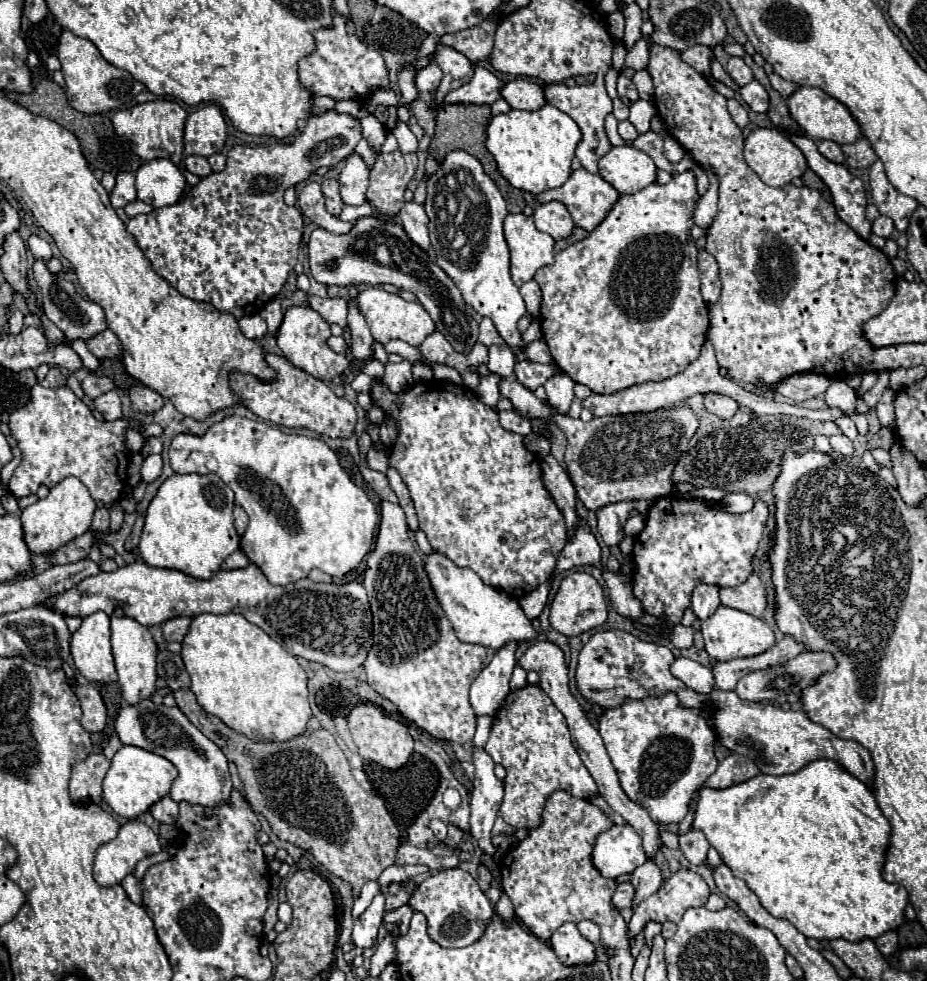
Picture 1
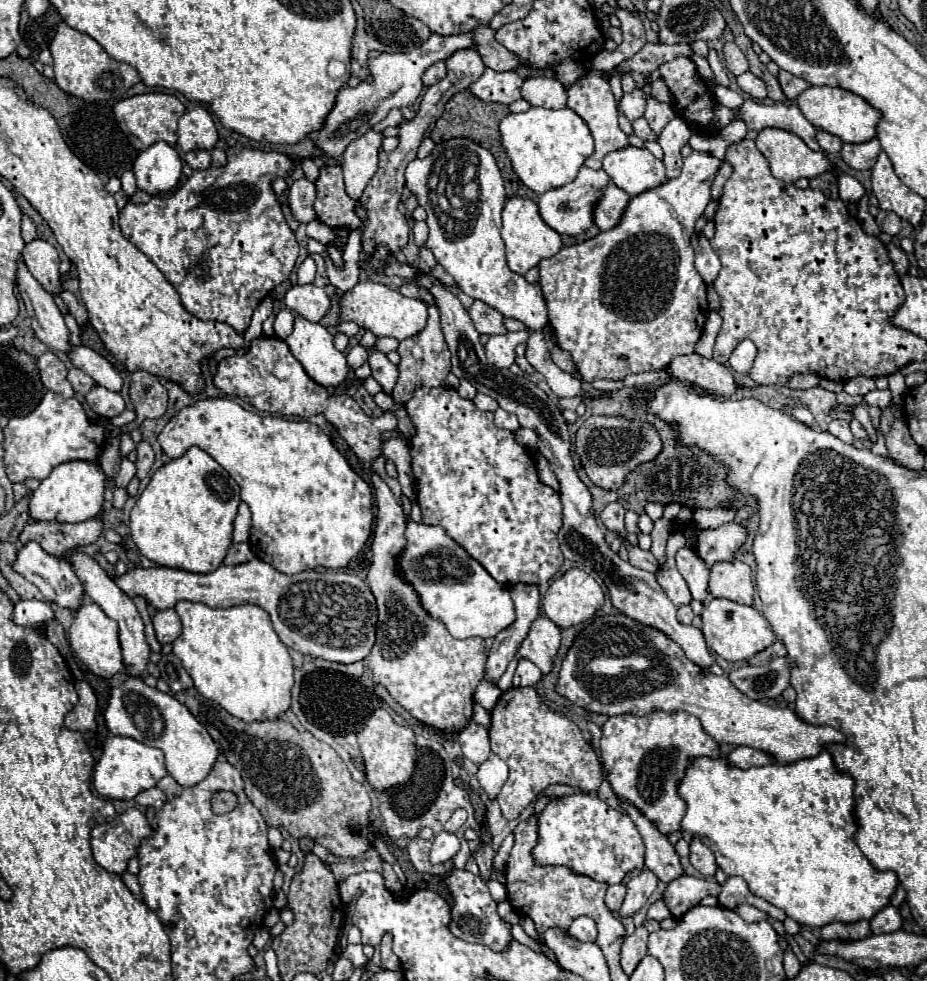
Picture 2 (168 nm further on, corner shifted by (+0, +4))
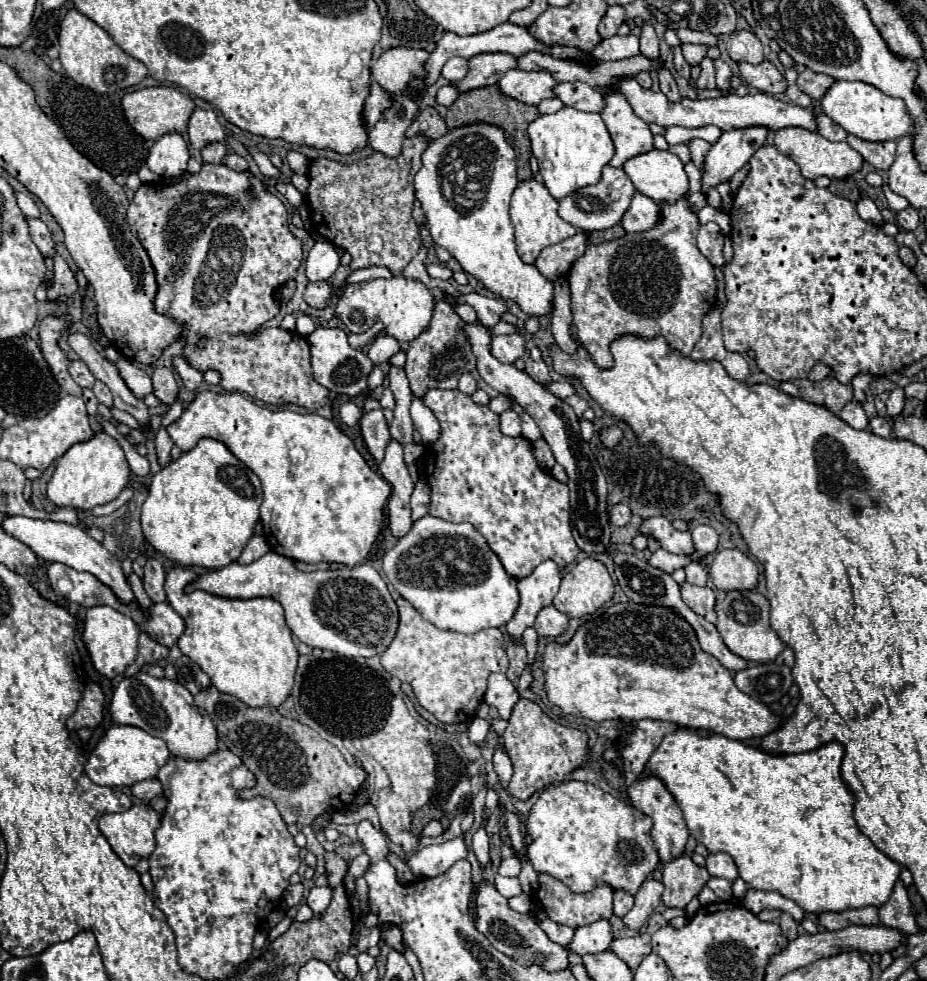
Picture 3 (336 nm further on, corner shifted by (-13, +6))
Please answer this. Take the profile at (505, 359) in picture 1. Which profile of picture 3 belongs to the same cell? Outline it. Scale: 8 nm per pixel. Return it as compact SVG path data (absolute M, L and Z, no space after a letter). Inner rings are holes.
M519 333L491 337L491 355L497 357L501 363L513 363L515 359L523 357L523 353L525 353L525 339Z

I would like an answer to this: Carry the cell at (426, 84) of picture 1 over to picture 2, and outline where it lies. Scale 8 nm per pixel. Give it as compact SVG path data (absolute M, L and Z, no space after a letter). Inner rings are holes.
M438 61L426 69L426 73L422 75L422 83L424 83L424 87L430 87L444 77L446 77L446 65L444 65L444 61Z

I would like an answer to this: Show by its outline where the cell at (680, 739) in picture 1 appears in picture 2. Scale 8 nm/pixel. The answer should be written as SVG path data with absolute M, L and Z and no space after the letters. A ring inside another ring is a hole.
M656 709L642 717L622 713L608 717L602 725L600 761L608 769L612 791L638 807L664 835L680 829L686 801L680 797L678 787L690 763L698 757L718 759L718 743L702 729L694 715L684 711L666 713Z

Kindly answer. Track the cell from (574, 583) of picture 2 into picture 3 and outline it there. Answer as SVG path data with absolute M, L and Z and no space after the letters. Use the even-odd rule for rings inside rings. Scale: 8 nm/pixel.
M583 559L561 579L561 589L553 605L567 617L581 617L597 611L613 597L613 579L597 559Z

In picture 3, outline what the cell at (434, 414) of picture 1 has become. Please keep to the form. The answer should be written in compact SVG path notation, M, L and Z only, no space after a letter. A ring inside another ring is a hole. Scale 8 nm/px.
M431 389L423 397L423 403L435 413L441 423L441 437L425 451L425 475L431 487L429 513L451 523L471 523L487 539L505 571L515 577L527 577L541 561L553 559L561 569L573 563L579 555L579 547L571 533L569 521L569 489L549 473L543 473L533 457L531 443L523 437L505 437L499 431L499 415L487 405L477 405L459 389L441 391Z

